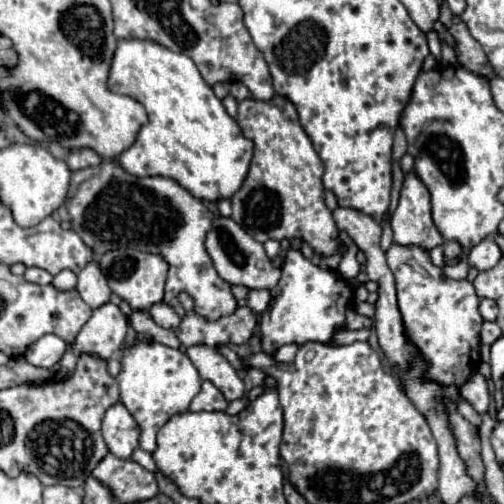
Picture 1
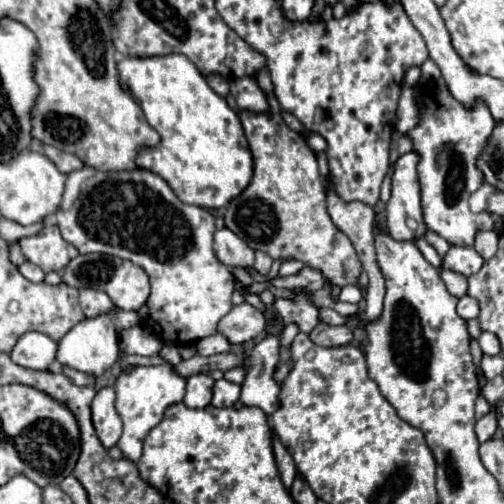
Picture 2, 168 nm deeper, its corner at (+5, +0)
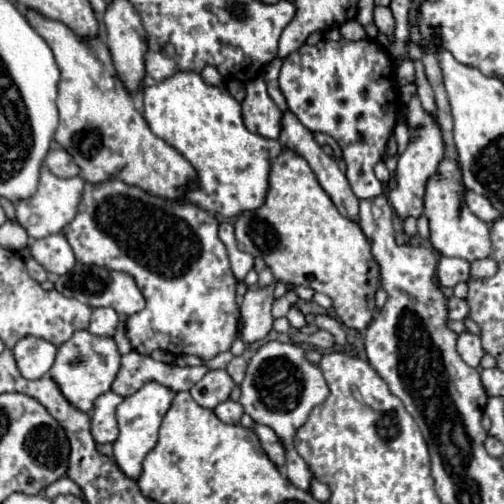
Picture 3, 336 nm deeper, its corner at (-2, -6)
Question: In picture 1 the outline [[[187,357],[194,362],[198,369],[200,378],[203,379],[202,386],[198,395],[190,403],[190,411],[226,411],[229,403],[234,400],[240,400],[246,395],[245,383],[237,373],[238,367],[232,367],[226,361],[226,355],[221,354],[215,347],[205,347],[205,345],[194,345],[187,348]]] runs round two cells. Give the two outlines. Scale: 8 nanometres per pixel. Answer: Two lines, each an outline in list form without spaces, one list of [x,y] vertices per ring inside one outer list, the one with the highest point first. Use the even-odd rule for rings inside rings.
[[[194,345],[187,348],[186,354],[194,362],[200,378],[212,381],[227,403],[240,400],[246,395],[245,383],[237,373],[238,367],[232,367],[225,359],[226,355],[221,354],[217,348]]]
[[[203,380],[198,395],[190,403],[190,411],[226,411],[229,407],[222,392],[212,381]]]

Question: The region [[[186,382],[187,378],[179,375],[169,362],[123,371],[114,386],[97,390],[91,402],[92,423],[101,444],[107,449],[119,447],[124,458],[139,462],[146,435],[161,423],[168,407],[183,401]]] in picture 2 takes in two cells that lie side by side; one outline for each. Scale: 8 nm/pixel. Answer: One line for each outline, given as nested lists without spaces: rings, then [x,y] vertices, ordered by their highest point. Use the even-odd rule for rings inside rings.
[[[169,362],[150,367],[133,367],[123,371],[114,385],[116,392],[115,409],[121,416],[123,433],[116,447],[121,449],[124,458],[139,462],[143,452],[146,435],[163,420],[165,410],[171,405],[181,403],[186,393],[187,378],[179,375],[175,366]]]
[[[114,386],[103,387],[91,402],[92,423],[101,444],[107,449],[117,446],[123,425],[121,416],[115,409],[116,392]]]

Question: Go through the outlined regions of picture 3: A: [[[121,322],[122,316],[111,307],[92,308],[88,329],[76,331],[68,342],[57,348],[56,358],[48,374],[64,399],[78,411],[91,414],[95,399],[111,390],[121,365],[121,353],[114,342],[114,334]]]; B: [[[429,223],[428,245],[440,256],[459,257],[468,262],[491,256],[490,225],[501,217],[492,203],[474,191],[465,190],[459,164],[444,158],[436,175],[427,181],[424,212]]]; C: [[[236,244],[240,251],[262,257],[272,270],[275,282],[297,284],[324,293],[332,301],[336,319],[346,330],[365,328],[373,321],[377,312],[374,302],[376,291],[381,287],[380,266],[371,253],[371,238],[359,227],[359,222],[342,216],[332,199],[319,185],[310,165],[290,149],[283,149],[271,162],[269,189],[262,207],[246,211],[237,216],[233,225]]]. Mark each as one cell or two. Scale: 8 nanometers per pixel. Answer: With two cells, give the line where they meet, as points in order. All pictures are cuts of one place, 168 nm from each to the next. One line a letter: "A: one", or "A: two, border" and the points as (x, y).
A: two, border (87, 330), (98, 336), (113, 338)
B: two, border (465, 190), (462, 194), (465, 204), (489, 225)
C: one

